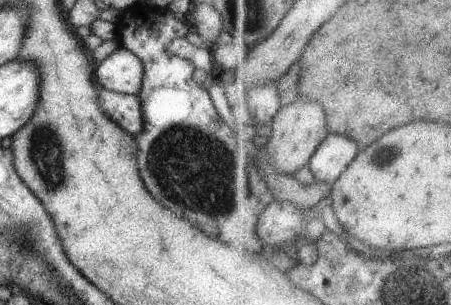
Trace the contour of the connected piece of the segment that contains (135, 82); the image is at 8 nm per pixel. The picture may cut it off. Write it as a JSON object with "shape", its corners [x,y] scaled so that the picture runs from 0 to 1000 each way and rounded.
{"shape":[[[268,148],[242,187],[211,210],[208,233],[211,259],[235,295],[304,315],[313,292],[315,200]]]}

